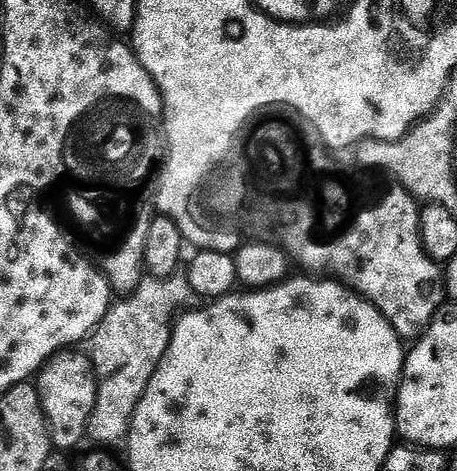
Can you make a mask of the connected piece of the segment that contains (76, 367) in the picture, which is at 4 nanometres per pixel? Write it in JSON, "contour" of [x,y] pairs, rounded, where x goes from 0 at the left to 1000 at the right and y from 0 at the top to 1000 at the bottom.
{"contour":[[[142,743],[114,758],[83,792],[83,822],[96,885],[114,921],[116,945],[131,951],[166,951],[182,926],[190,928],[210,860],[210,783],[199,762],[175,743]]]}

